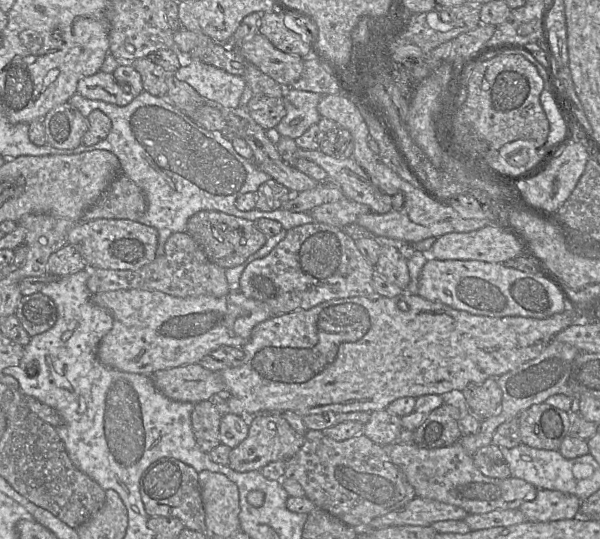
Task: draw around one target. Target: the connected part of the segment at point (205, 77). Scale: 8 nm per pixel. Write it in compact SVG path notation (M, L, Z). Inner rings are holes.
M192 59L186 66L180 66L174 72L176 78L188 83L199 95L204 97L207 102L215 102L215 106L224 108L238 109L246 118L251 118L248 112L248 102L254 95L249 86L245 83L242 76L230 74L220 68Z

